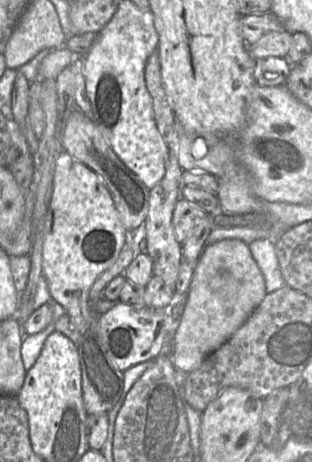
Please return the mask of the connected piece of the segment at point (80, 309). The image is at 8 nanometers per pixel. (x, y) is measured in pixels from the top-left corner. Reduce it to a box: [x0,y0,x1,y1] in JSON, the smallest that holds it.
[42,151,126,334]

